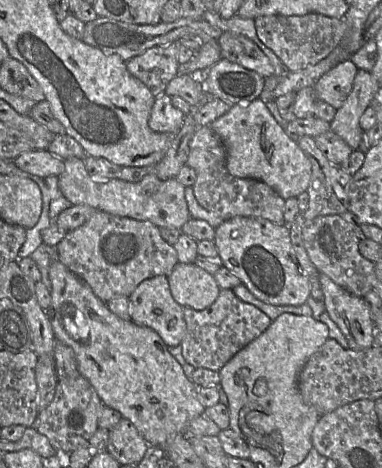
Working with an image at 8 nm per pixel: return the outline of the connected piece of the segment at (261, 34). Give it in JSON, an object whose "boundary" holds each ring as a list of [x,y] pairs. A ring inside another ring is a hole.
{"boundary":[[[318,13],[260,16],[254,19],[254,23],[258,38],[277,55],[286,71],[298,71],[317,64],[339,45],[346,34],[344,18],[332,18]]]}

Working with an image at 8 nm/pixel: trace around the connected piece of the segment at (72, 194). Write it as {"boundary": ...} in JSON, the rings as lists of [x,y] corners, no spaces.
{"boundary":[[[84,159],[64,160],[65,169],[58,176],[59,189],[72,205],[89,205],[97,211],[140,221],[149,221],[158,228],[181,227],[191,218],[184,197],[185,187],[176,178],[160,180],[154,173],[143,177],[139,182],[121,179],[101,180],[93,178],[86,170]]]}

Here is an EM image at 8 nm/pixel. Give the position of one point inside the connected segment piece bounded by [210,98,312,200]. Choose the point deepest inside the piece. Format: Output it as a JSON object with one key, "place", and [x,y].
{"place":[257,147]}

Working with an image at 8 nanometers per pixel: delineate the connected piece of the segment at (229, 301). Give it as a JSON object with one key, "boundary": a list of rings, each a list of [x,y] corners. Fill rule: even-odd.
{"boundary":[[[220,289],[215,302],[203,310],[183,307],[186,333],[181,342],[184,359],[196,368],[219,371],[237,352],[259,337],[272,320],[260,309],[240,300],[231,289]]]}

